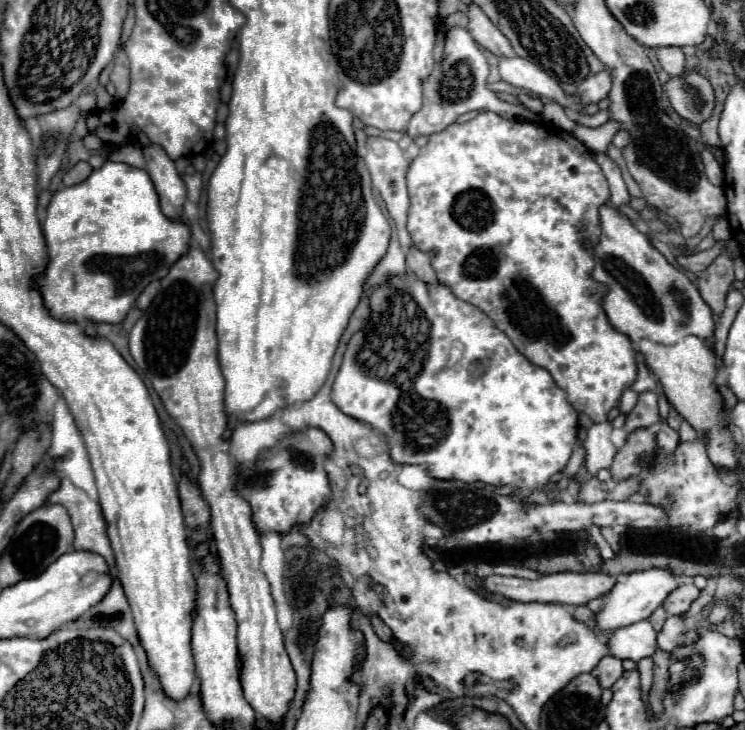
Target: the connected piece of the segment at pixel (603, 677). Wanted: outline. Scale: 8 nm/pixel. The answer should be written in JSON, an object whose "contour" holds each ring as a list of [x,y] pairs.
{"contour":[[[605,656],[597,664],[597,678],[603,688],[611,688],[623,676],[623,660],[615,656]]]}

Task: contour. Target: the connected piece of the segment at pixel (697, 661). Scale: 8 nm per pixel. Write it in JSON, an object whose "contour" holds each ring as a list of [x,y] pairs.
{"contour":[[[693,654],[687,658],[677,658],[669,666],[669,680],[667,680],[667,692],[681,690],[685,684],[693,682],[699,676],[699,670],[703,666],[703,656]]]}

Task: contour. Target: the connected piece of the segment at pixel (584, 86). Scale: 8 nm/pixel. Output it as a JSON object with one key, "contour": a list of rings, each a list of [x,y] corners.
{"contour":[[[607,68],[597,74],[589,74],[577,88],[577,94],[587,104],[603,100],[609,92],[611,92],[611,74]]]}

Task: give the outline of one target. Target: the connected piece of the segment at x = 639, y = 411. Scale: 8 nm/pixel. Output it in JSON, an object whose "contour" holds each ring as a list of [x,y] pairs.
{"contour":[[[641,392],[639,394],[639,402],[627,414],[625,428],[631,432],[631,430],[637,430],[637,428],[653,426],[657,422],[661,422],[659,406],[657,406],[657,392]]]}

